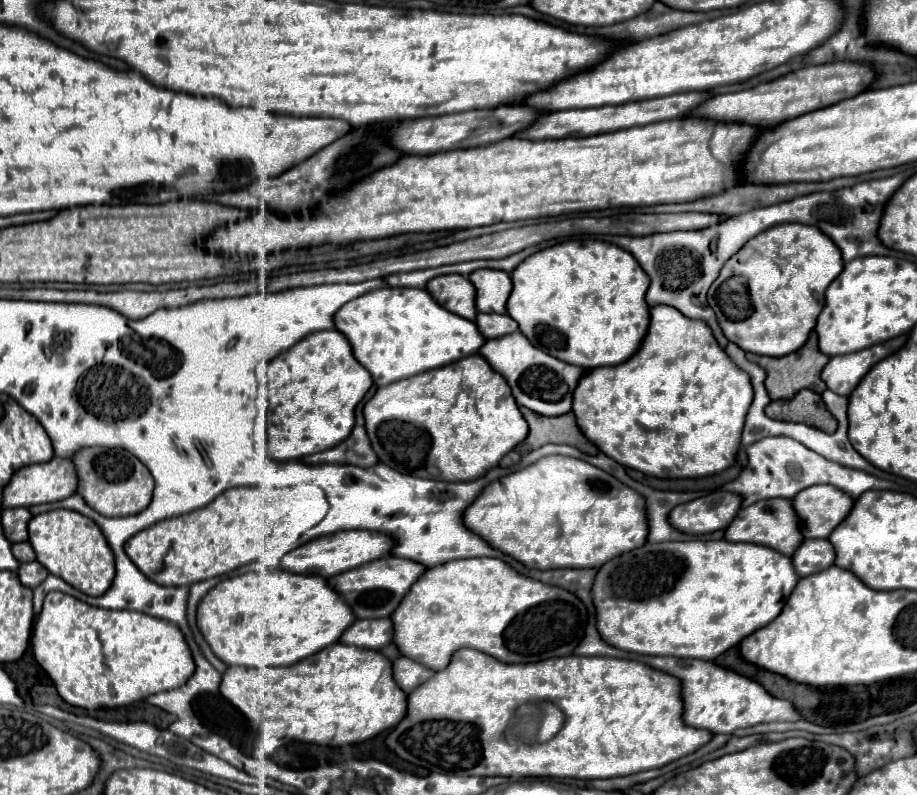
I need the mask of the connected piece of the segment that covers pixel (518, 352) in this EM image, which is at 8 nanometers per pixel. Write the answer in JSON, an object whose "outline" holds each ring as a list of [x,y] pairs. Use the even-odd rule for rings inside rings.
{"outline":[[[512,332],[512,336],[502,336],[500,340],[486,340],[478,352],[496,372],[508,380],[520,406],[526,406],[542,416],[560,416],[556,412],[566,414],[572,410],[572,392],[576,390],[576,384],[582,376],[580,366],[564,364],[562,360],[556,360],[554,356],[534,348],[522,332]]]}

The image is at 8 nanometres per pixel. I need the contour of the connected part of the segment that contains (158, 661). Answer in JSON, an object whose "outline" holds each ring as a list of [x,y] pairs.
{"outline":[[[62,592],[46,594],[42,612],[34,622],[30,642],[34,660],[48,672],[62,700],[86,710],[120,708],[144,700],[156,692],[178,688],[192,676],[192,668],[196,668],[182,632],[172,622],[148,616],[144,612],[94,608]]]}

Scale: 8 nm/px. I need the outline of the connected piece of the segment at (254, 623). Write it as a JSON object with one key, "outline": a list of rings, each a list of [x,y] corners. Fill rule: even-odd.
{"outline":[[[266,570],[266,572],[248,572],[242,576],[234,576],[234,578],[226,578],[222,582],[218,582],[198,604],[198,612],[196,612],[196,622],[198,628],[204,636],[204,640],[210,644],[212,652],[226,664],[226,666],[252,666],[252,668],[282,668],[288,664],[296,664],[298,660],[302,660],[304,656],[310,656],[312,652],[318,652],[320,648],[326,648],[328,644],[334,644],[340,640],[340,634],[354,622],[356,618],[352,616],[352,610],[348,608],[348,604],[344,604],[344,600],[340,600],[340,596],[336,596],[336,590],[330,588],[330,584],[326,582],[326,578],[322,576],[306,576],[306,574],[292,574],[292,572],[284,572],[284,570]]]}

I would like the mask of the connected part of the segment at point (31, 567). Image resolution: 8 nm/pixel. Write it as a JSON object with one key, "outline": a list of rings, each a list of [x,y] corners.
{"outline":[[[28,562],[28,564],[20,564],[18,568],[18,576],[20,576],[20,582],[28,588],[36,588],[46,576],[48,576],[48,570],[40,564],[40,562]]]}

